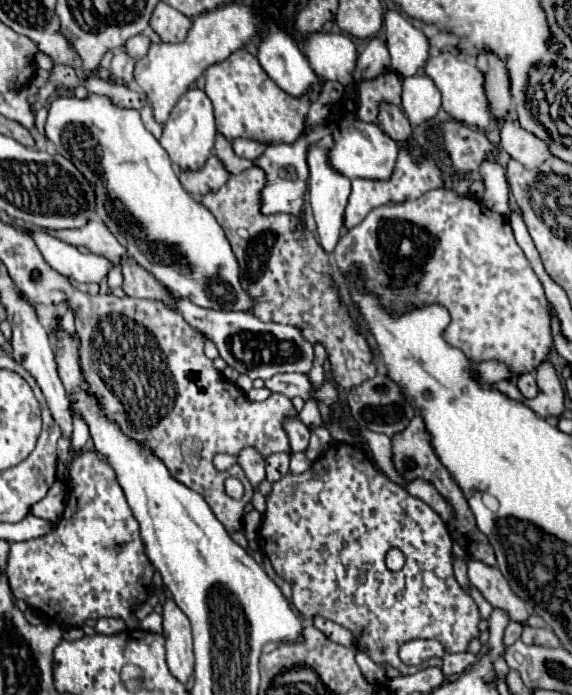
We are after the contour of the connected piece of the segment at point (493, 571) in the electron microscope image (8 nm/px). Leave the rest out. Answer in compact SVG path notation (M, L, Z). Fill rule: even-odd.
M469 558L467 562L469 568L469 580L471 584L483 594L483 598L493 606L493 608L501 608L509 614L509 620L519 622L519 624L527 624L529 614L525 610L525 604L521 598L517 598L507 580L503 578L503 574L497 568L485 566L479 560Z

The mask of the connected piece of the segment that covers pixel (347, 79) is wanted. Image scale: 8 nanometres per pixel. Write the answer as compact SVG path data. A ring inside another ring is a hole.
M319 32L303 40L309 64L323 80L335 80L343 86L353 84L359 52L349 36Z

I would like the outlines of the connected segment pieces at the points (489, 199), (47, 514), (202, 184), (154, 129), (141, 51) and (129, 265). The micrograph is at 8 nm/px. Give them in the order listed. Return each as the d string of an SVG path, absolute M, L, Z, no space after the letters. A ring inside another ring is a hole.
M487 158L483 160L483 164L479 166L483 184L485 184L485 194L481 198L481 202L491 208L493 212L499 212L503 218L511 216L511 202L509 202L509 184L505 178L505 168L493 160Z
M55 482L49 488L47 496L31 508L31 514L37 518L43 518L47 522L57 522L65 510L65 496L67 496L65 490L67 488L63 482Z
M211 156L201 170L181 172L179 176L185 190L193 194L207 194L211 190L217 190L227 182L227 178L229 178L229 172L223 168L223 164L215 156Z
M145 106L141 110L141 118L143 118L143 124L145 128L155 136L155 138L161 138L161 132L163 132L163 126L153 118L153 112L151 112L151 106Z
M139 34L139 36L133 36L131 40L127 40L125 50L133 58L143 58L147 54L147 48L149 46L151 46L151 40L145 34Z
M127 260L121 264L121 268L123 268L123 278L125 278L123 290L127 296L163 300L169 306L173 304L173 300L169 298L165 288L147 270L143 270L139 264L135 264L133 260Z

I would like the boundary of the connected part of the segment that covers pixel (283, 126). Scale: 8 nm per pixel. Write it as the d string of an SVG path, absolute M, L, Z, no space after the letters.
M247 50L233 52L227 60L207 68L205 80L205 94L215 108L217 132L223 134L229 142L233 142L235 138L253 138L271 144L293 144L303 134L309 112L309 96L299 100L287 96L267 76L259 60Z

